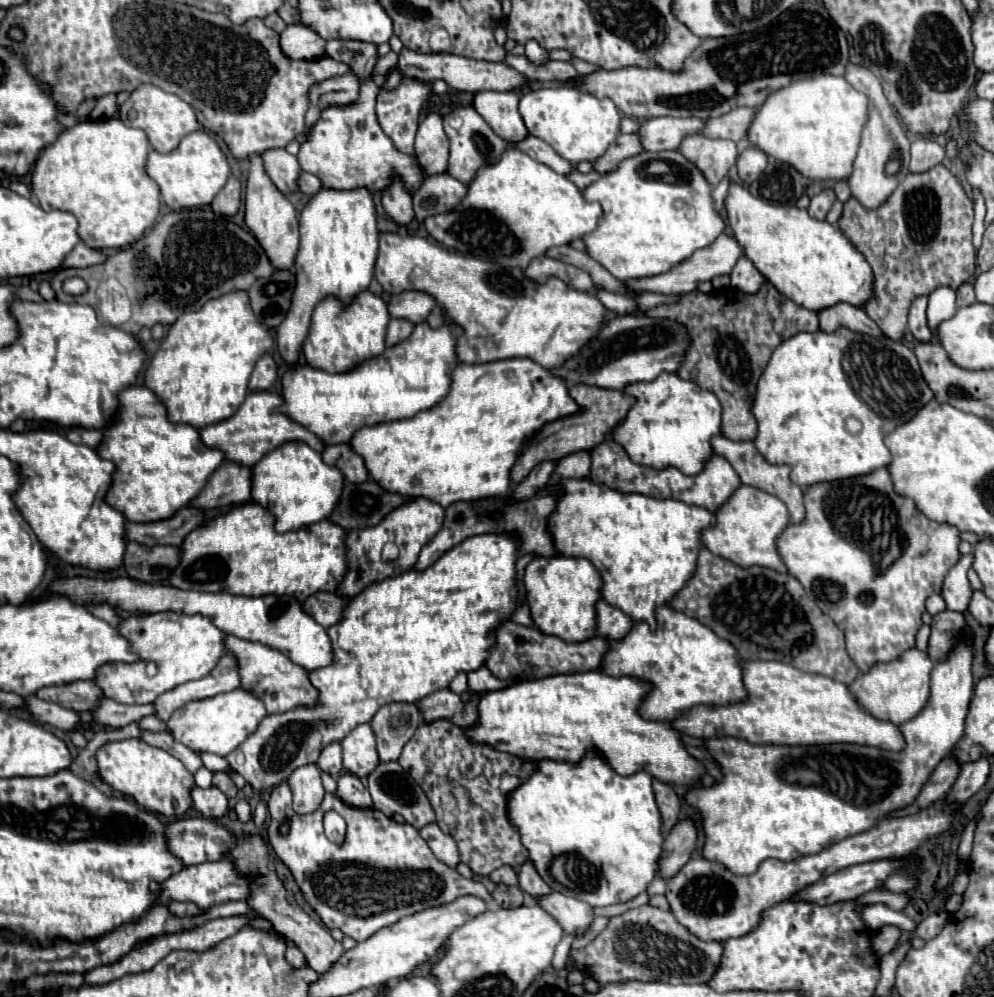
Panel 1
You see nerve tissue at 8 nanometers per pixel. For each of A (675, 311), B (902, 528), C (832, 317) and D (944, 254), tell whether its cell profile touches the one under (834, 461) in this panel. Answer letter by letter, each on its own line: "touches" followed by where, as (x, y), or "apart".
A: touches (756, 386)
B: touches (845, 477)
C: touches (851, 329)
D: touches (892, 338)

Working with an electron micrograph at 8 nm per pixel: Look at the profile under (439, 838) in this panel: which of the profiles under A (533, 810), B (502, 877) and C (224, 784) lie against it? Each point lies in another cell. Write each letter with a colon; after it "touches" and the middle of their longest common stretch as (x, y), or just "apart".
A: apart
B: apart
C: apart

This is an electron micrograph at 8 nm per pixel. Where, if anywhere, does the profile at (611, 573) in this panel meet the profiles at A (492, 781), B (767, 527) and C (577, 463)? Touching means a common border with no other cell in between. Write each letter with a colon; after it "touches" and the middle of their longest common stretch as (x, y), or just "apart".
A: apart
B: touches (707, 527)
C: touches (570, 478)

